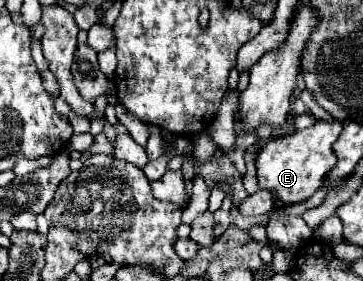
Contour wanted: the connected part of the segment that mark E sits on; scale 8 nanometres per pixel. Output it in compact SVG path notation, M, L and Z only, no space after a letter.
M317 120L317 124L313 128L297 130L293 136L267 142L255 158L259 188L271 192L273 198L281 206L301 204L307 198L311 198L323 186L325 176L335 166L333 142L339 138L341 130L343 130L343 126L341 126L339 120L333 122L333 124Z

